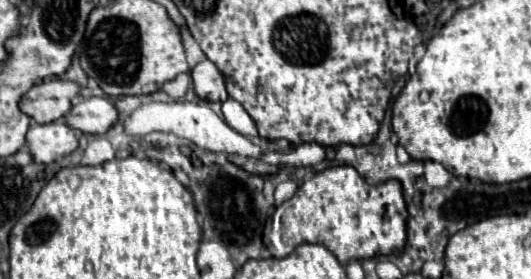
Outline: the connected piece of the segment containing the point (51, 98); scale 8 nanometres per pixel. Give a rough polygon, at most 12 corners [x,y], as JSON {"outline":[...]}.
{"outline":[[78,83],[34,85],[20,107],[36,123],[64,117],[80,99]]}

